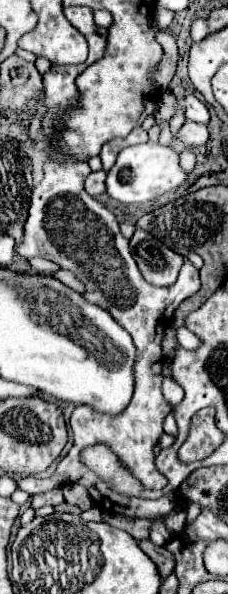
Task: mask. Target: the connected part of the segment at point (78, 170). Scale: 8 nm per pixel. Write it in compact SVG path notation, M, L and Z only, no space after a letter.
M48 146L48 158L44 162L44 178L34 188L28 208L28 218L24 224L24 236L22 242L16 248L16 254L22 258L42 256L46 260L56 262L60 268L66 268L76 274L86 284L88 302L108 308L108 312L130 332L132 342L136 346L136 362L134 362L134 396L126 410L122 410L116 416L100 414L92 410L86 404L80 404L74 408L70 416L70 426L74 432L74 444L70 452L60 460L56 468L56 476L62 478L64 484L80 484L88 490L92 500L110 514L122 514L132 518L146 518L154 520L158 516L170 514L176 504L178 496L172 492L170 496L164 496L160 500L142 500L142 498L126 498L110 490L104 482L98 482L96 474L88 470L80 462L80 450L84 446L106 442L120 458L131 474L140 480L141 484L150 489L163 488L167 479L156 468L154 447L158 444L162 430L162 422L172 410L172 406L164 400L160 392L162 384L162 336L166 330L166 324L170 324L172 312L180 306L182 300L196 294L200 290L200 278L198 270L186 260L178 280L170 286L152 286L148 284L132 254L128 248L128 240L120 234L118 222L114 214L104 208L100 202L96 202L92 196L84 190L84 178L90 174L90 166L86 160L68 156L66 152L60 152L58 146Z

